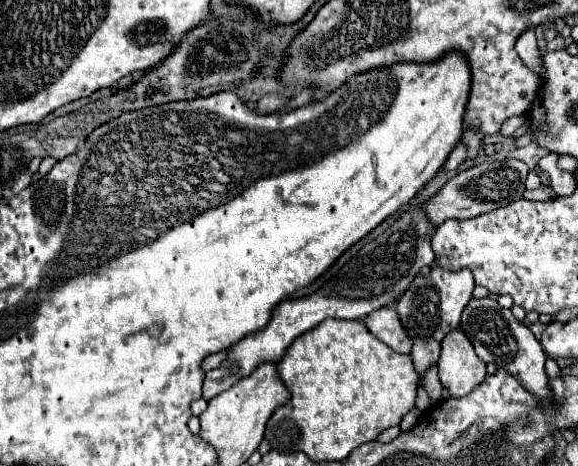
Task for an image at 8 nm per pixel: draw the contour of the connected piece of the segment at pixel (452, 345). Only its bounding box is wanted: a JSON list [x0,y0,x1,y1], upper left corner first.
[439,328,485,398]

